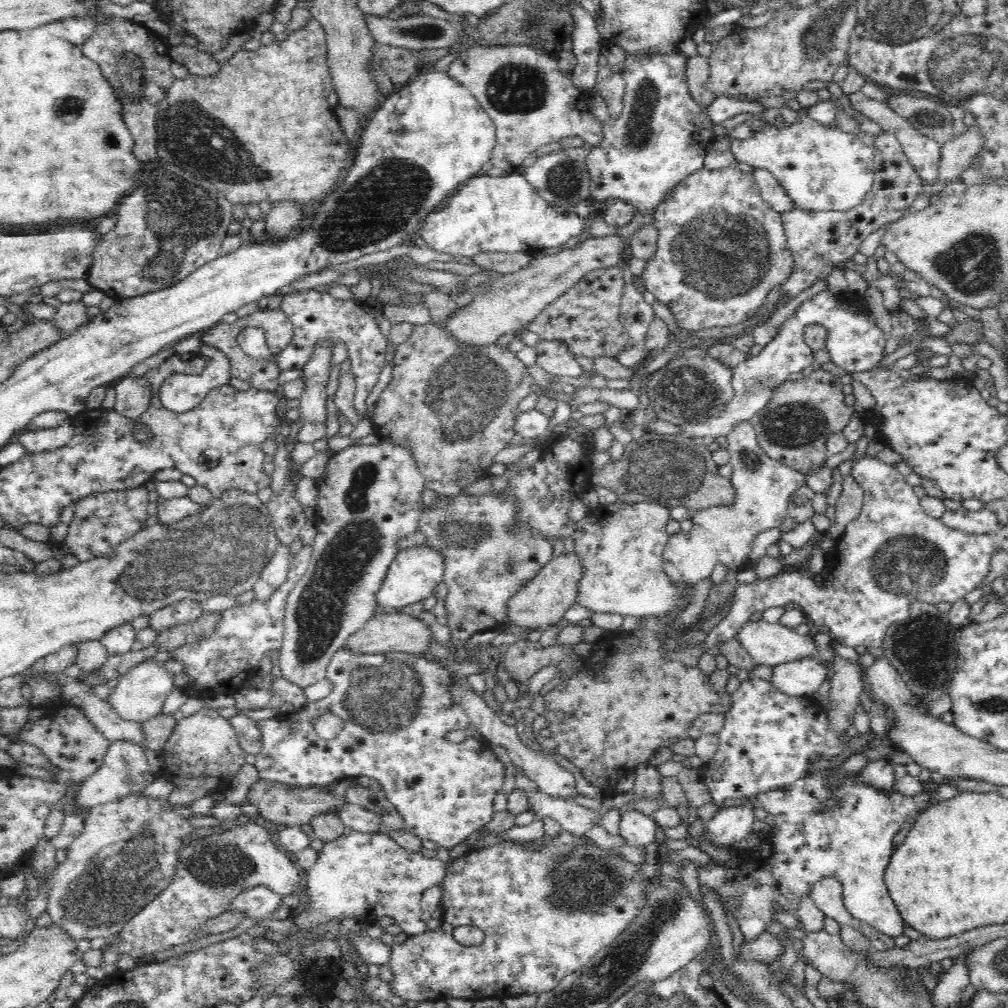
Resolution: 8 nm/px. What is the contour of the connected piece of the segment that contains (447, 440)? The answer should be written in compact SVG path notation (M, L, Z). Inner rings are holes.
M433 322L416 325L413 328L410 338L408 338L406 342L398 344L398 348L396 348L396 352L394 353L392 368L392 379L388 386L380 393L373 410L373 432L380 436L381 440L389 440L394 444L405 446L405 448L412 451L417 469L425 478L425 486L434 490L438 498L448 497L448 499L451 499L452 497L463 495L462 490L466 490L466 488L472 486L474 482L478 482L478 480L482 480L490 475L488 470L490 470L490 467L494 464L494 456L517 438L513 429L518 404L520 404L528 394L539 389L538 384L534 383L534 379L530 376L528 367L516 357L516 353L507 348L502 348L502 346L497 343L468 345L468 343L456 339L446 327L434 325Z

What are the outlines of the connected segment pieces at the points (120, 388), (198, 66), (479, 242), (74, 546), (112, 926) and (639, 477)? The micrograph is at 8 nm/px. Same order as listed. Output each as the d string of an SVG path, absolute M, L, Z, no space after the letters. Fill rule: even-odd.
M124 376L115 384L114 409L129 420L137 421L149 407L152 391L150 383L143 377Z
M196 45L170 46L166 53L173 62L185 65L192 74L212 76L220 70L220 62L216 61L211 54L200 50Z
M514 171L498 178L481 173L469 179L442 208L426 218L418 233L424 245L454 257L522 251L534 256L545 248L574 243L585 224L573 211L560 211L544 201L520 171Z
M144 487L90 494L74 502L75 513L62 545L76 555L78 562L109 555L117 544L132 538L142 530L148 517L146 512L148 503L148 490Z
M141 792L132 793L116 802L96 805L86 812L84 820L83 831L75 837L74 842L67 848L66 860L64 860L62 864L58 864L56 872L52 872L52 874L46 878L46 882L39 880L39 884L44 883L46 891L49 892L49 904L46 908L46 912L50 915L54 925L60 925L66 933L77 941L82 938L86 938L86 940L92 940L92 938L104 938L108 940L113 937L116 932L120 932L124 924L126 924L134 914L138 914L142 908L152 903L163 892L162 890L172 882L172 878L174 878L174 874L176 874L174 870L176 866L178 866L178 850L186 846L186 838L200 837L202 831L190 824L188 818L175 812L174 809L170 807L168 798L146 797L142 795Z
M646 432L624 446L622 460L616 460L616 462L610 460L600 469L592 468L592 484L613 490L621 502L630 504L648 501L670 508L685 505L692 512L712 506L732 506L736 500L736 489L730 479L718 473L718 464L712 459L711 454L706 446L697 443L692 438Z

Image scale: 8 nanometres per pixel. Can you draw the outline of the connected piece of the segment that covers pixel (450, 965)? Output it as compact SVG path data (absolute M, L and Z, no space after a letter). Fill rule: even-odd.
M561 830L560 833L557 836L550 837L548 835L542 836L542 838L538 838L538 840L541 840L542 842L545 842L544 846L541 846L539 848L533 849L532 847L525 847L523 846L526 842L521 842L521 844L513 843L512 840L504 840L504 842L499 844L494 844L492 847L488 848L480 848L480 850L469 850L466 851L465 854L462 856L454 858L452 862L448 862L447 865L447 873L446 876L443 878L442 882L442 917L440 921L433 925L432 929L429 929L428 932L422 932L422 934L418 934L416 936L410 936L406 941L404 941L400 945L393 945L391 947L391 957L389 960L391 970L393 972L393 980L389 983L390 990L392 991L392 994L395 994L396 996L399 996L400 998L403 998L406 1000L418 1000L419 1002L425 1002L425 1001L438 1001L438 1000L446 1000L446 998L465 998L468 1000L482 1000L485 998L498 998L501 999L503 997L508 998L509 996L518 996L520 994L540 994L540 992L548 992L549 990L552 990L553 988L556 988L558 984L560 984L560 980L564 978L564 976L567 976L568 974L572 974L572 972L576 972L578 968L582 968L593 956L596 956L598 952L600 952L604 947L607 947L608 944L611 942L614 942L624 930L627 929L627 926L640 914L640 911L642 910L642 907L646 906L646 902L648 902L648 898L644 897L644 888L645 885L643 883L643 878L641 877L641 871L638 869L638 865L634 864L632 862L626 861L625 859L622 859L620 856L614 853L606 853L605 850L614 850L615 848L599 848L597 845L591 844L587 841L585 841L585 836L580 836L578 838L577 836L573 836L573 834L570 834L569 832L566 832L565 830ZM457 926L478 926L478 928L482 929L484 932L484 940L482 944L480 945L474 945L474 946L464 946L456 939L454 939L454 928Z

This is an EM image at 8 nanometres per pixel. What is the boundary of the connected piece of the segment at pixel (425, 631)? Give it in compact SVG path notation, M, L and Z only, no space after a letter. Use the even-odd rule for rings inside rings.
M392 611L378 613L368 620L363 628L350 636L344 648L356 655L382 655L390 651L420 655L428 652L433 639L431 629L420 618Z

